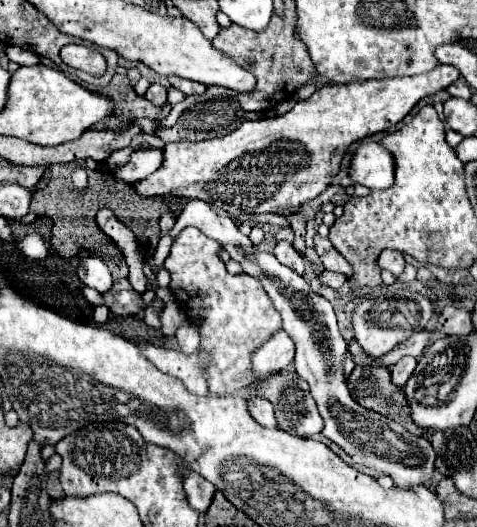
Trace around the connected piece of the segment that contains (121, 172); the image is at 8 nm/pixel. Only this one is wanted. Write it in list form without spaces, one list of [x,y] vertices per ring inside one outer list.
[[[139,143],[133,145],[133,151],[129,155],[129,161],[125,165],[119,165],[117,169],[113,169],[113,175],[117,181],[125,181],[125,183],[137,183],[143,181],[145,177],[149,177],[151,173],[155,173],[159,169],[159,163],[163,161],[163,153],[155,147],[141,147]]]

